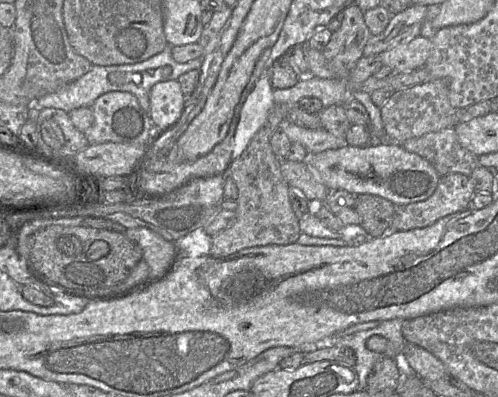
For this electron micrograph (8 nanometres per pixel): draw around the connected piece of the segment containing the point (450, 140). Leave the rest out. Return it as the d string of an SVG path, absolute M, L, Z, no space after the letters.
M454 126L408 139L400 145L429 161L440 176L450 173L470 176L480 166L479 156L459 143Z

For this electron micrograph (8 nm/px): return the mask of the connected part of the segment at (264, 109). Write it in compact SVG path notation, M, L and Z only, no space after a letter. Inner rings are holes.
M266 70L257 80L242 105L240 118L233 137L232 161L238 158L246 149L252 137L264 124L274 105L269 70Z

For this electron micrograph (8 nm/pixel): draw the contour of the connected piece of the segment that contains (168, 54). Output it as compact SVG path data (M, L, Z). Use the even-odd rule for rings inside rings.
M172 46L149 59L135 64L118 65L93 65L91 69L76 81L67 84L53 93L42 96L33 103L38 109L55 108L67 113L80 107L90 107L101 95L111 91L124 91L133 94L142 109L149 112L150 90L158 82L177 80L182 74L199 70L201 59L190 60L185 63L178 63L172 57Z

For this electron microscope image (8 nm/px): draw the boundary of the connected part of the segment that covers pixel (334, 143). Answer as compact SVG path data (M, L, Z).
M287 121L280 124L291 143L303 145L308 154L320 153L329 149L337 149L344 143L344 135L330 132L323 127L319 129L305 128Z

